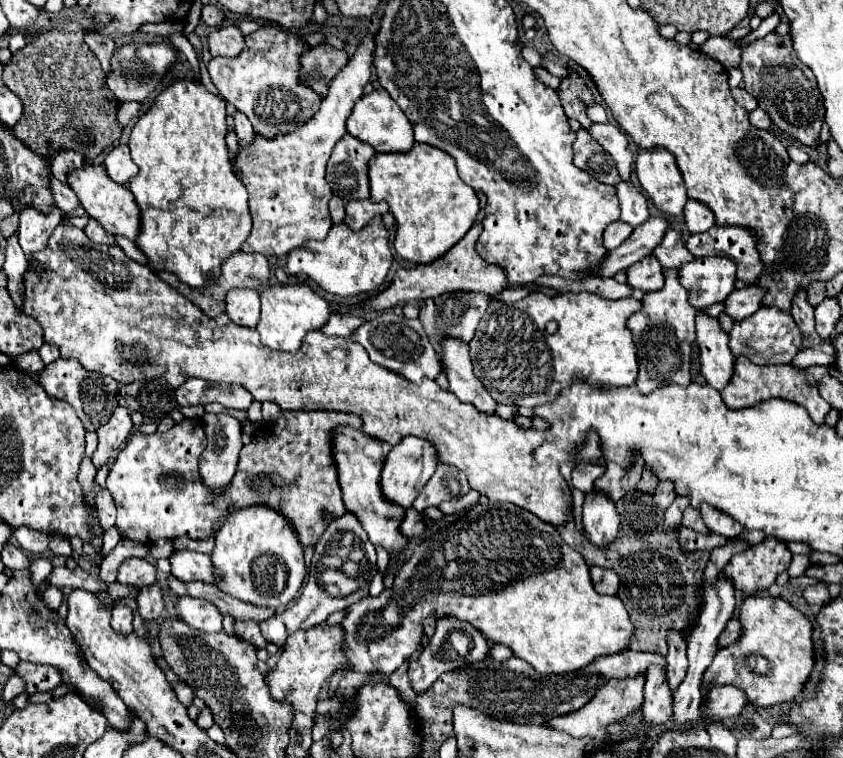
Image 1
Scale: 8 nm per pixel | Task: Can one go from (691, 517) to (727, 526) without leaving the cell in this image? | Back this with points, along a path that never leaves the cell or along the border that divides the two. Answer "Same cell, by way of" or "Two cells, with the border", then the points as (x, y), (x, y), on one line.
Two cells, with the border (700, 509), (701, 516), (703, 517), (703, 520), (705, 521), (705, 524), (707, 525), (707, 528), (710, 531)

